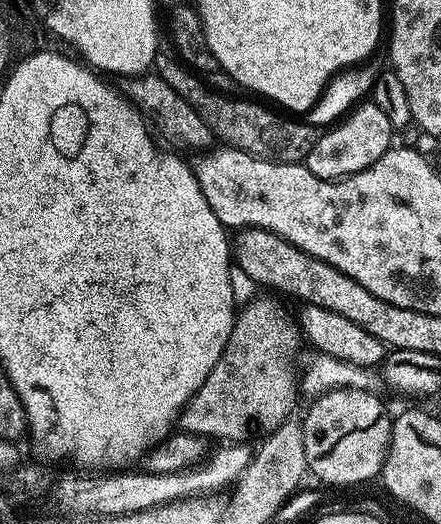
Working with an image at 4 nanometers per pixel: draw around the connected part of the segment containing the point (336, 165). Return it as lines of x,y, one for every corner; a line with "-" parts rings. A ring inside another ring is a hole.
359,103
333,127
327,128
319,136
312,151
307,155
304,162
306,169
312,171
325,181
336,181
339,177
351,177
376,163
380,155
384,155
392,148
390,141
396,137
396,131
392,123
388,123
388,115
380,111
373,103

